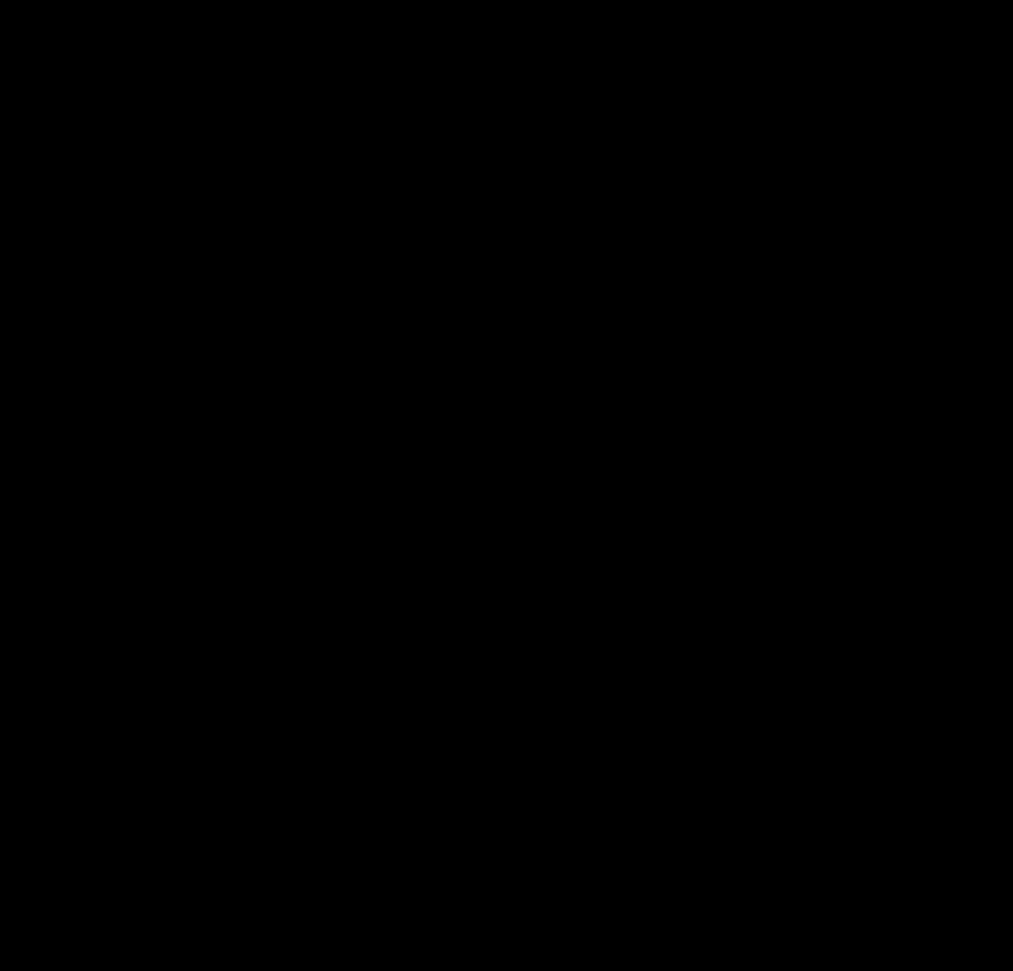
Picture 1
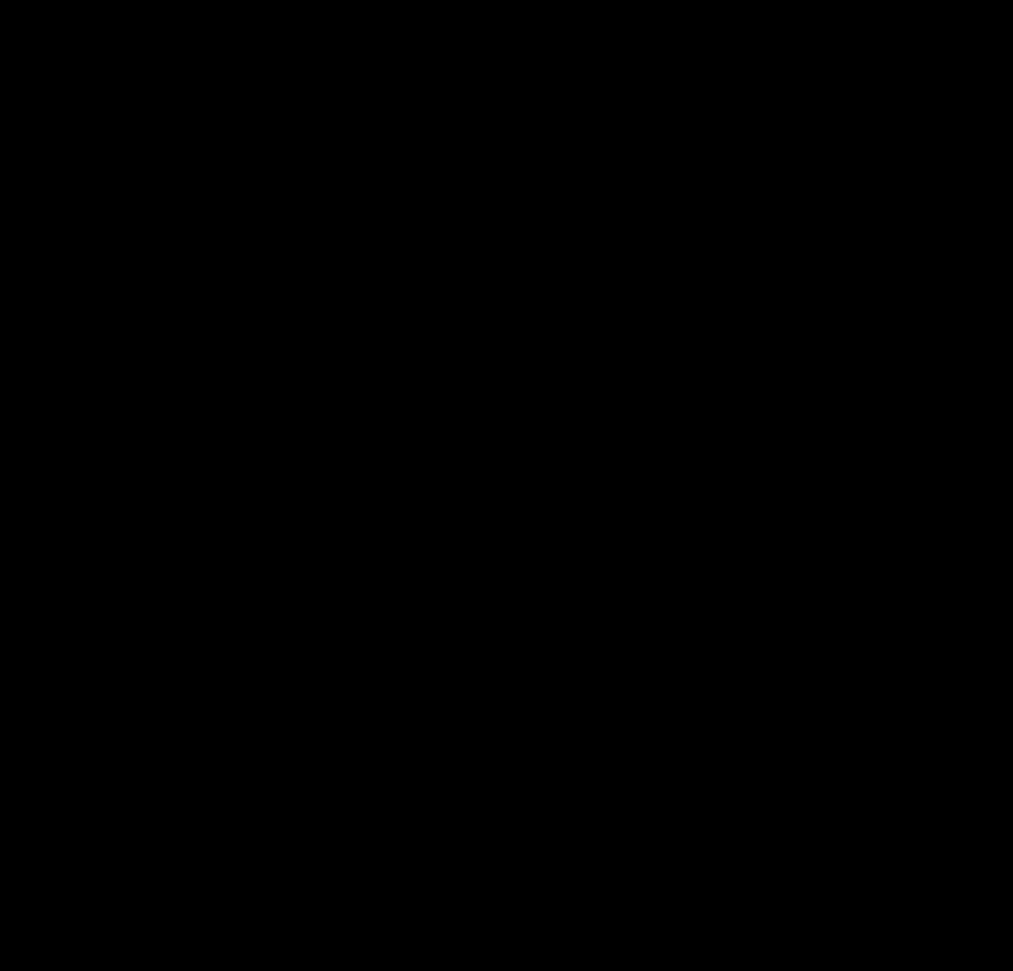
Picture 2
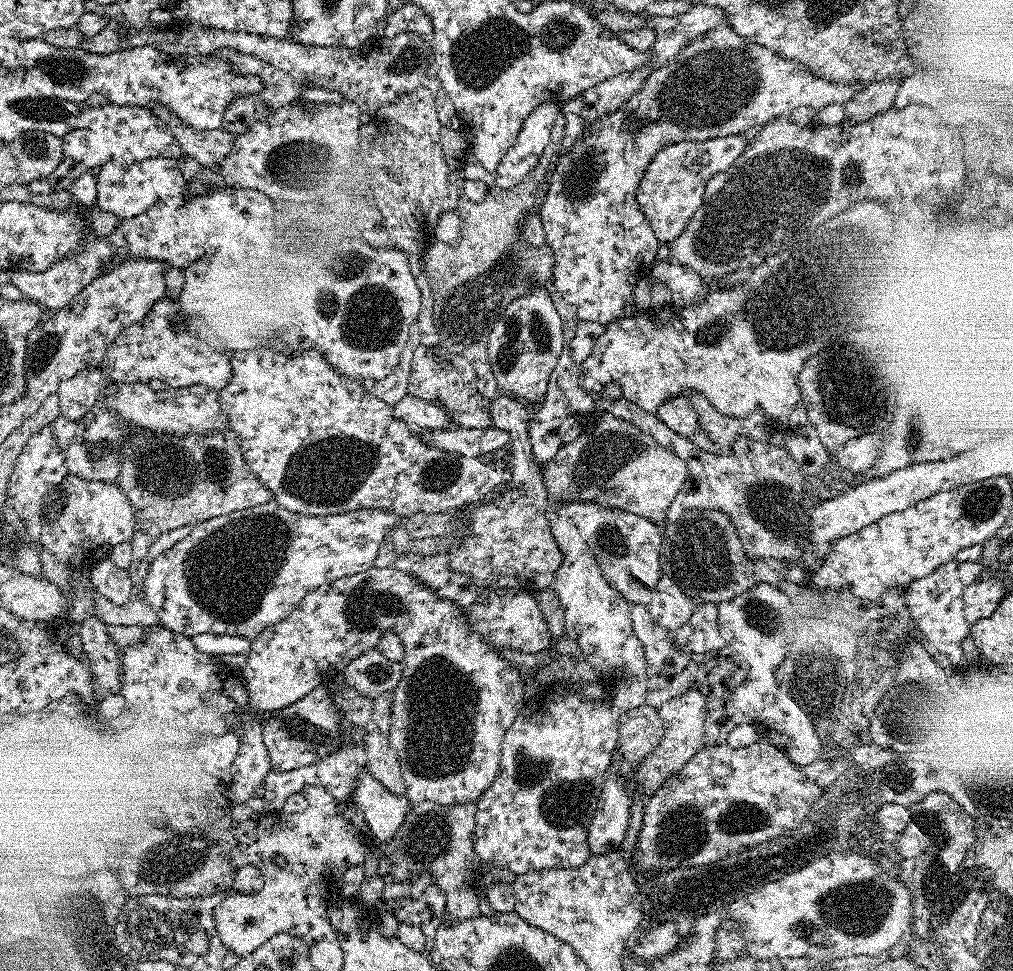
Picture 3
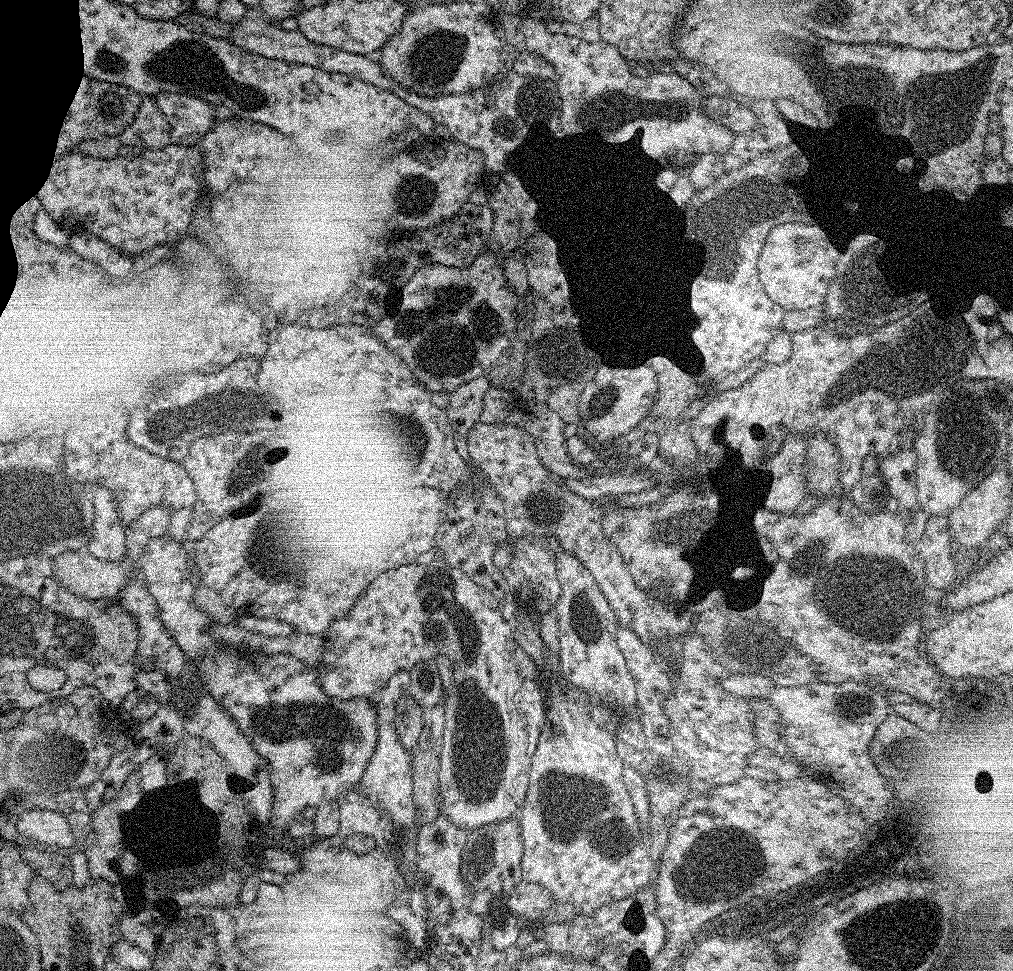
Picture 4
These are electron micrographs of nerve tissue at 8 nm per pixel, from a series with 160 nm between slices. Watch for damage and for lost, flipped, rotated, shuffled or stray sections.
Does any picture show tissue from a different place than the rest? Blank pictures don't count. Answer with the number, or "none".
none

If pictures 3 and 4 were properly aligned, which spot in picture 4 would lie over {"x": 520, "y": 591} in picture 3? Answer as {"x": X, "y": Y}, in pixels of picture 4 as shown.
{"x": 533, "y": 616}

